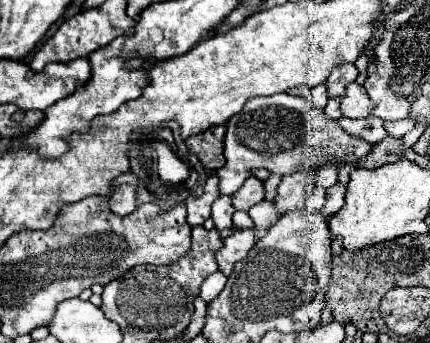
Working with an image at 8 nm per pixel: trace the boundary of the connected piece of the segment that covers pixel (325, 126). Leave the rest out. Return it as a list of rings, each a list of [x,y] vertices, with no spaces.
[[[274,94],[268,98],[254,98],[246,102],[246,108],[232,116],[226,124],[224,136],[224,158],[226,164],[216,170],[220,178],[220,192],[234,194],[246,178],[252,176],[252,170],[268,168],[272,174],[284,176],[296,172],[302,164],[318,160],[318,156],[330,156],[330,162],[358,162],[368,156],[372,146],[362,138],[346,134],[338,120],[326,118],[324,110],[312,106],[302,96],[292,94]]]

